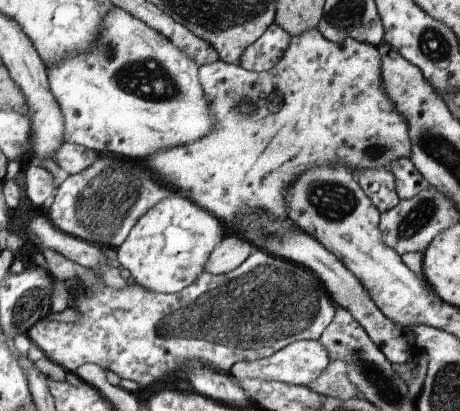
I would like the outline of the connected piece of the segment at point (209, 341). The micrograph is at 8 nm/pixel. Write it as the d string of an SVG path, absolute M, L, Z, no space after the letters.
M262 248L253 253L237 269L213 275L206 271L183 291L156 293L137 283L122 290L105 285L95 272L100 286L92 288L80 282L72 288L74 308L81 317L75 323L42 318L26 335L42 350L46 358L74 373L79 366L96 363L105 371L112 370L120 378L135 380L142 388L164 380L190 359L202 361L214 370L228 373L238 361L255 361L278 353L291 342L302 339L319 340L331 324L337 309L323 282L292 261L276 257Z

